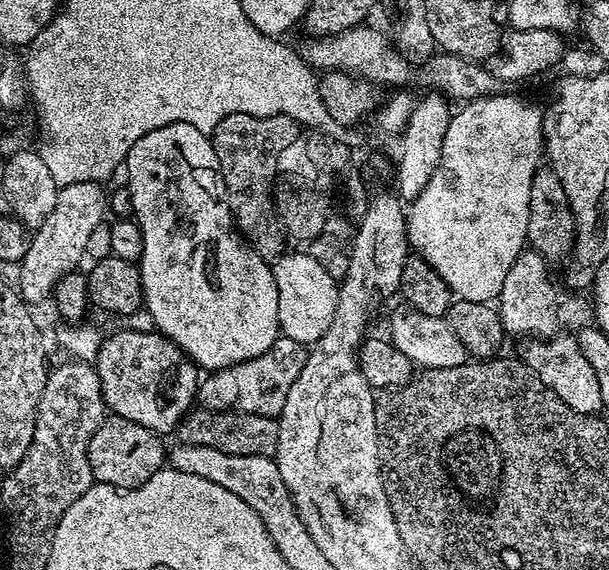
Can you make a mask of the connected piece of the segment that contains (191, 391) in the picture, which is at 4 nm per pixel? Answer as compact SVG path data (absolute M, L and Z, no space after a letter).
M128 328L123 331L103 337L103 344L94 361L107 411L113 416L138 422L138 426L146 426L157 434L165 434L164 432L171 428L172 431L179 429L180 421L188 415L198 396L198 365L170 337L159 330L140 333Z

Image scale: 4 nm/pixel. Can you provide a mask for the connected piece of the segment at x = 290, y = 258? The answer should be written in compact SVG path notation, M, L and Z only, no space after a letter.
M295 250L285 251L272 264L274 282L278 286L278 322L283 336L299 344L310 346L334 322L338 310L338 281L330 278L314 258Z

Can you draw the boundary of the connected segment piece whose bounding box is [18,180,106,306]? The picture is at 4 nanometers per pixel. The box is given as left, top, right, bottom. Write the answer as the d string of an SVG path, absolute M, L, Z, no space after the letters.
M95 180L74 182L70 186L60 188L56 194L54 210L50 210L50 218L42 222L39 228L31 233L28 249L24 259L19 261L20 284L18 291L29 305L37 306L44 299L53 295L57 282L63 276L77 267L79 260L85 259L84 251L90 233L105 223L106 192Z

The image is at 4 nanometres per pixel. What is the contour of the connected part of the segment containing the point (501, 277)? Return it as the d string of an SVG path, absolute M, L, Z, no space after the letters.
M479 96L476 100L469 100L463 105L461 112L453 115L452 121L448 124L446 138L442 142L442 158L430 178L426 182L426 188L422 194L418 194L416 200L411 201L406 212L408 222L408 243L411 251L421 256L442 276L449 290L459 299L470 302L482 302L487 304L495 301L502 290L502 282L506 282L506 274L510 274L510 266L525 251L528 244L528 219L530 218L530 182L534 178L537 168L541 167L544 151L544 108L541 105L531 104L528 100L519 100L516 96Z

